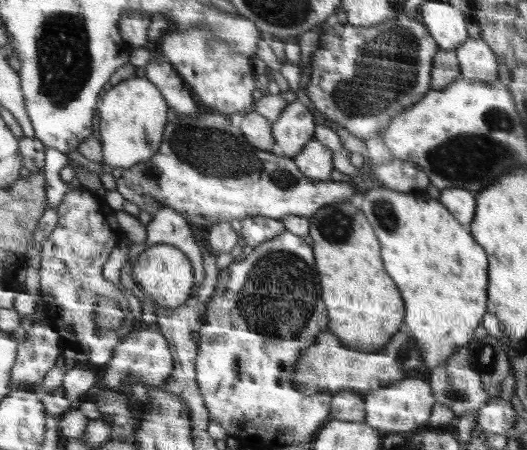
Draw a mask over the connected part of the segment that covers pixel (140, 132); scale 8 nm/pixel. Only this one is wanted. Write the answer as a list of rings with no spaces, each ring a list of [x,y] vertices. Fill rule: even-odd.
[[[132,74],[122,80],[114,87],[108,87],[101,100],[101,141],[103,143],[103,153],[105,153],[104,163],[112,170],[116,167],[131,168],[143,162],[151,160],[162,148],[163,126],[167,120],[167,104],[165,104],[165,94],[147,77],[138,77]]]

